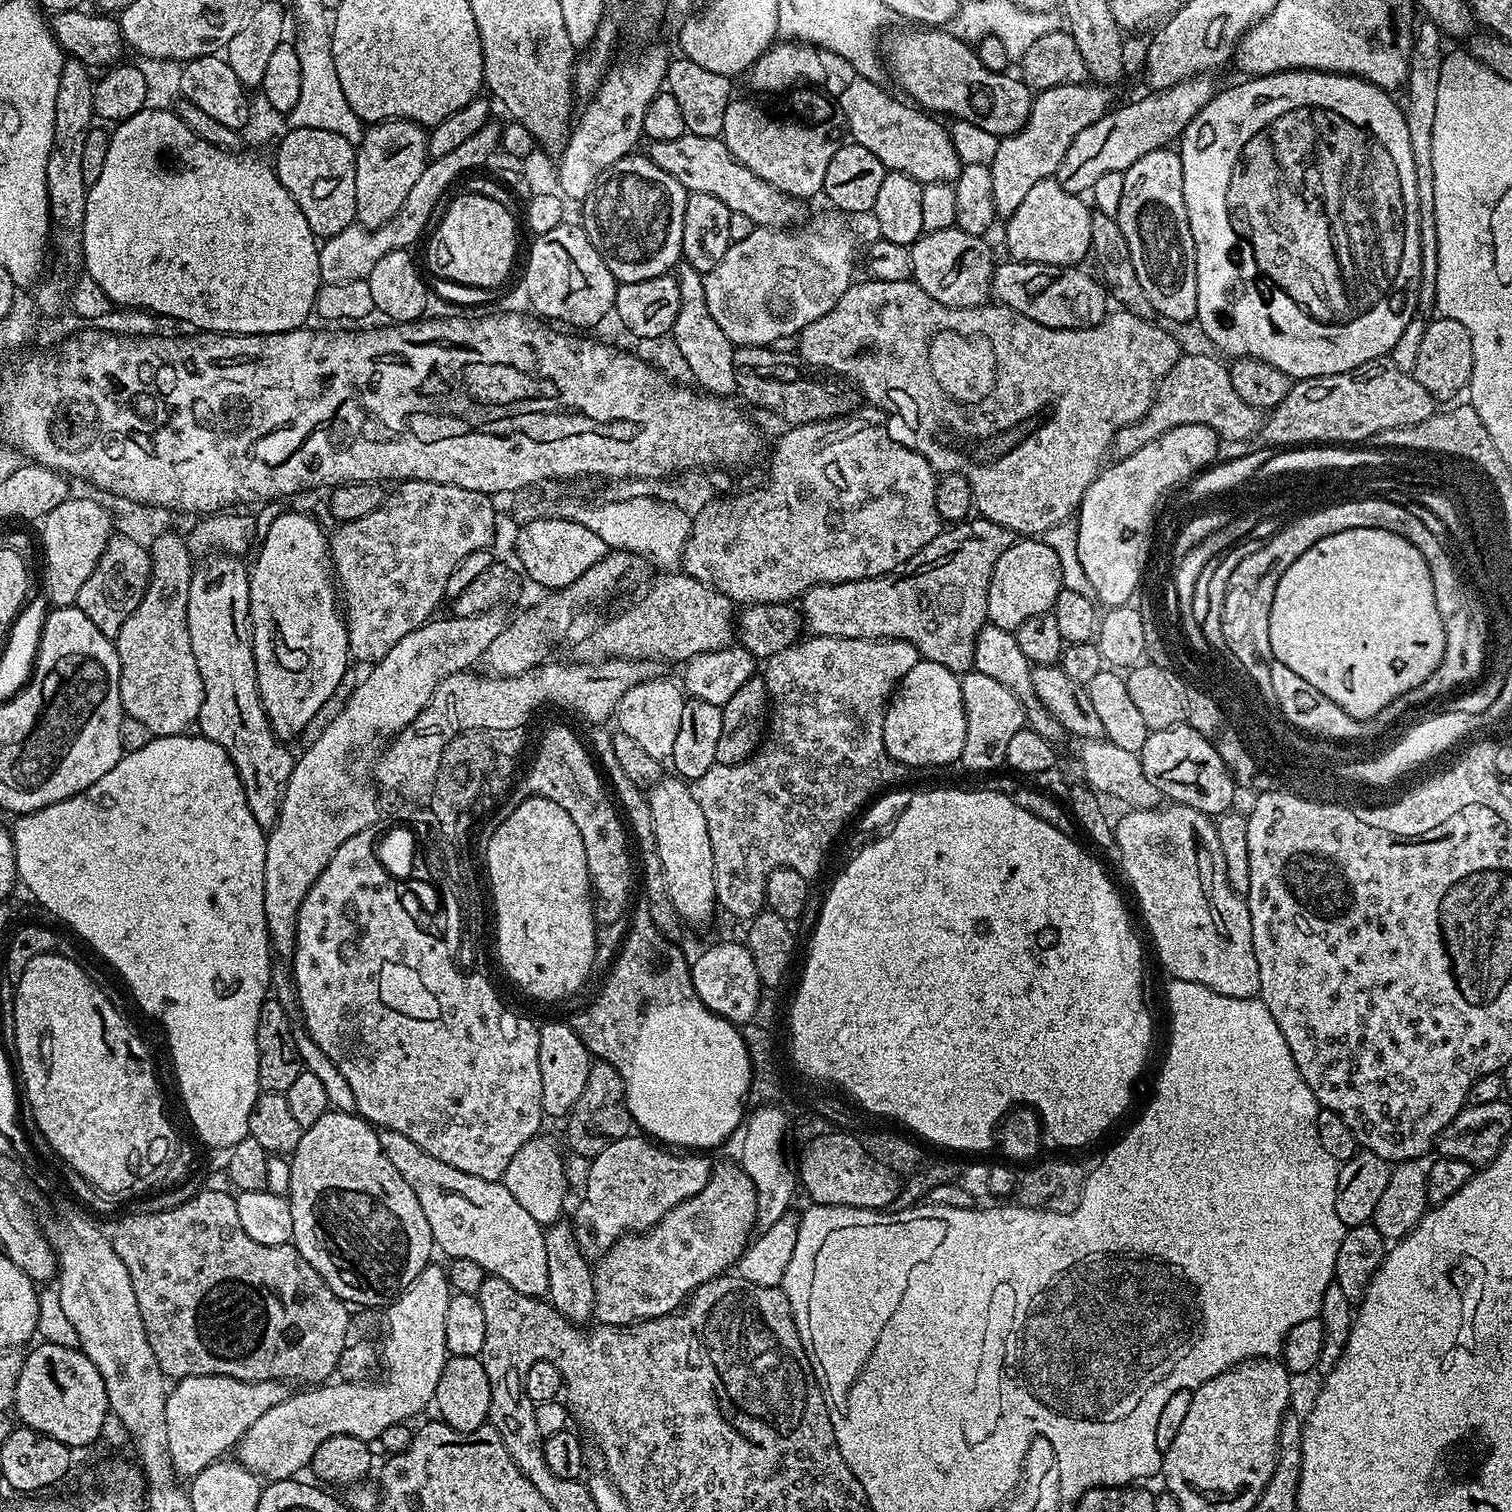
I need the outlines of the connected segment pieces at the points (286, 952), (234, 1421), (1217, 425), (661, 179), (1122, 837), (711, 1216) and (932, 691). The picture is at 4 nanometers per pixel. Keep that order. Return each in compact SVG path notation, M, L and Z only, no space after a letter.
M493 610L477 616L452 616L447 618L448 620L433 618L418 630L406 634L406 638L401 638L390 649L390 654L386 654L386 658L367 669L368 677L349 694L344 709L321 730L320 737L301 756L295 757L290 778L284 783L278 822L267 833L266 842L264 909L268 942L279 959L281 956L284 962L291 961L296 949L296 927L302 898L306 898L310 886L314 886L318 874L326 870L326 862L334 858L334 850L338 850L342 842L354 838L358 830L366 830L375 822L373 815L382 810L381 805L376 804L376 796L372 793L373 785L368 785L364 781L360 757L364 752L372 752L376 747L379 749L380 740L387 741L412 724L414 718L418 718L418 714L422 714L422 710L430 702L430 694L443 680L450 678L455 672L471 669L479 661L486 646L490 646L490 642L494 642L494 638L498 638L498 634L504 628L506 616L502 613L503 611Z
M187 1376L176 1380L171 1385L166 1402L166 1426L168 1427L168 1445L172 1455L172 1465L177 1477L191 1478L196 1476L206 1466L216 1463L228 1451L235 1449L241 1438L270 1410L270 1406L278 1406L290 1394L287 1383L278 1380L263 1380L250 1382L229 1376Z
M1200 352L1193 356L1181 355L1180 361L1156 385L1156 396L1148 408L1148 415L1142 417L1137 424L1116 432L1114 452L1117 457L1129 456L1134 454L1134 450L1142 450L1146 442L1166 434L1166 430L1174 430L1174 426L1210 426L1224 442L1248 440L1259 433L1262 427L1261 409L1246 406L1246 402L1238 398L1238 393L1230 382L1228 364L1223 359L1212 356L1203 356Z
M636 155L623 156L607 168L582 204L584 233L620 284L671 273L682 260L682 218L690 193L649 156Z
M1164 802L1150 809L1131 809L1125 811L1125 816L1115 821L1114 824L1114 848L1120 851L1120 868L1140 903L1140 912L1148 923L1148 932L1152 935L1152 944L1156 947L1156 956L1160 964L1169 973L1173 980L1189 980L1198 982L1218 994L1226 994L1230 998L1256 998L1260 994L1260 979L1258 978L1258 958L1254 958L1254 942L1252 941L1252 927L1250 926L1250 910L1247 899L1241 893L1236 892L1226 878L1226 858L1222 858L1222 845L1218 842L1216 825L1213 817L1205 812L1194 810L1185 804Z
M724 1164L721 1168L719 1165L719 1167L713 1171L710 1182L706 1182L706 1186L702 1186L702 1190L698 1194L694 1194L690 1198L686 1198L678 1206L674 1206L674 1210L667 1212L664 1217L661 1218L654 1227L649 1228L647 1232L621 1236L614 1247L595 1261L594 1275L592 1277L592 1281L594 1282L594 1302L596 1303L595 1319L599 1321L601 1325L607 1326L610 1324L636 1324L640 1320L673 1315L673 1313L691 1297L698 1286L702 1286L708 1280L713 1280L715 1276L725 1275L725 1273L735 1265L736 1261L745 1253L745 1249L748 1248L750 1241L753 1239L756 1226L755 1218L756 1190L754 1182L747 1176L744 1169L736 1164Z
M921 658L910 670L910 674L898 681L884 710L882 738L886 746L886 754L894 758L897 764L906 764L909 769L936 768L939 764L956 764L962 754L962 746L966 742L966 712L962 702L960 676L946 670L946 666L938 666L938 662L930 662Z

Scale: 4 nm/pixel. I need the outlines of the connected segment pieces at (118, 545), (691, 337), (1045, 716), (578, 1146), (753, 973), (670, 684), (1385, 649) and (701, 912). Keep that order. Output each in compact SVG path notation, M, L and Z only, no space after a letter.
M113 535L108 542L108 549L98 558L98 566L94 566L94 574L90 574L90 578L82 582L82 590L78 590L75 607L80 608L82 614L86 614L86 618L90 618L90 622L94 622L94 626L98 626L98 630L102 630L102 634L106 634L109 638L116 637L118 630L122 630L122 622L130 618L138 602L142 602L142 594L146 594L152 557L149 549L145 545L143 548L140 543L139 539L131 540L124 535Z
M684 266L679 269L676 281L678 292L682 294L682 306L678 308L678 318L674 318L671 339L676 339L676 348L680 351L689 374L701 384L699 387L707 395L731 397L733 395L731 392L738 384L738 378L734 374L736 348L730 342L730 338L722 334L718 322L714 322L710 310L706 307L706 286L703 275Z
M985 624L976 639L972 667L975 671L986 674L986 678L994 678L994 682L1002 682L1002 686L1006 686L1006 690L1010 690L1010 694L1014 694L1020 699L1020 705L1024 707L1027 727L1033 728L1042 738L1046 738L1049 742L1056 742L1059 736L1065 735L1064 728L1054 718L1054 714L1050 714L1050 710L1046 710L1046 706L1042 706L1042 702L1038 702L1038 694L1034 694L1034 682L1032 681L1034 666L1018 647L1015 632L1002 630L1002 626Z
M596 1060L590 1066L590 1078L586 1078L586 1090L582 1090L582 1098L573 1106L566 1117L568 1123L568 1144L580 1156L591 1158L597 1156L610 1142L618 1142L618 1138L626 1138L633 1131L634 1121L628 1103L624 1097L624 1079L614 1066L605 1060Z
M728 940L725 944L716 944L713 948L706 949L697 960L693 959L690 967L694 990L698 990L698 998L702 998L711 1012L737 1026L744 1026L747 1020L755 1021L762 985L746 943L735 944Z
M653 678L638 682L638 686L630 686L626 694L622 694L620 704L614 713L614 720L619 731L630 734L653 756L661 762L667 761L674 750L674 742L678 739L678 726L682 723L682 706L686 699L681 685L672 680Z
M1351 528L1350 530L1342 530L1342 534L1330 534L1330 538L1322 538L1318 542L1314 542L1314 546L1310 546L1293 564L1288 567L1282 574L1282 578L1278 578L1276 583L1276 589L1274 590L1274 602L1270 606L1270 646L1272 647L1272 654L1276 660L1284 659L1284 664L1292 664L1292 669L1299 677L1306 679L1310 682L1310 685L1315 689L1320 690L1326 698L1330 698L1331 702L1336 702L1339 707L1346 712L1346 714L1352 716L1358 720L1370 720L1373 716L1378 714L1384 706L1390 706L1390 702L1394 702L1400 695L1406 694L1408 691L1413 690L1419 683L1424 683L1430 674L1434 673L1434 670L1439 663L1442 662L1443 650L1446 646L1446 634L1444 633L1444 624L1442 618L1438 614L1438 606L1436 605L1436 595L1434 594L1434 582L1432 581L1432 575L1428 569L1428 563L1422 554L1415 548L1410 542L1406 542L1406 538L1402 538L1398 534L1390 534L1390 530L1378 530L1377 528Z
M679 778L660 780L647 793L647 798L654 822L657 852L662 870L665 871L667 889L673 898L674 910L685 925L704 924L711 918L712 911L717 911L718 908L714 890L714 850L710 850L710 830L706 830L706 817L702 815L698 802L694 802L691 787Z

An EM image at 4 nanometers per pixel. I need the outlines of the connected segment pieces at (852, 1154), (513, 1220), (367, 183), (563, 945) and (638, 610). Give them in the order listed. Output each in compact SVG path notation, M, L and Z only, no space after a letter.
M833 1130L825 1137L807 1141L806 1147L798 1162L798 1184L808 1191L812 1204L884 1210L897 1203L902 1183L899 1175L868 1156L856 1136Z
M382 1128L377 1131L379 1145L382 1146L394 1168L402 1174L414 1194L430 1225L433 1243L448 1255L449 1259L477 1262L487 1275L496 1276L510 1283L514 1290L527 1296L545 1297L549 1288L549 1259L546 1256L545 1229L534 1221L529 1213L514 1199L514 1194L506 1188L503 1181L475 1178L465 1171L455 1170L433 1155L426 1154L417 1143L398 1131Z
M381 120L373 123L367 129L360 144L355 145L356 150L356 173L354 174L354 198L356 199L355 223L361 224L363 228L381 228L387 220L394 218L398 210L402 210L402 202L406 202L406 194L422 170L428 155L428 132L425 125L416 124L413 120Z
M532 796L524 800L514 814L498 826L493 837L489 839L488 846L483 851L483 863L486 865L486 884L490 889L490 904L496 907L496 952L500 955L500 964L504 972L525 992L536 1000L564 1000L572 996L588 980L588 975L593 975L593 964L596 952L596 933L598 925L594 911L594 897L592 895L592 878L586 866L586 850L582 846L582 834L578 834L578 826L574 826L570 814L562 810L555 802L545 796Z
M672 570L660 575L664 576L658 577L652 585L649 583L643 589L645 592L629 608L622 609L617 616L610 617L605 624L587 633L588 652L592 655L589 657L687 662L696 655L722 650L734 644L732 599L709 584L698 582L698 578L685 576L683 571Z

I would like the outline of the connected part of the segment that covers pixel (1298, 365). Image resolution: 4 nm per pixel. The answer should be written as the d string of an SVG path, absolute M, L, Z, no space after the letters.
M1301 70L1298 72L1275 72L1272 76L1253 76L1244 78L1241 84L1228 88L1225 92L1217 91L1194 114L1194 118L1185 126L1183 134L1178 137L1178 151L1182 158L1182 194L1186 202L1186 218L1190 222L1190 234L1194 238L1196 251L1196 281L1198 282L1198 306L1196 307L1195 323L1200 324L1204 336L1217 348L1217 353L1228 358L1249 356L1262 362L1270 362L1278 370L1291 376L1293 381L1309 380L1330 374L1342 374L1354 370L1371 360L1379 360L1391 353L1394 342L1402 335L1402 330L1410 326L1418 312L1418 293L1420 291L1420 239L1418 238L1418 186L1414 186L1414 157L1410 155L1410 134L1406 131L1404 109L1392 101L1391 91L1374 86L1369 80L1357 76L1344 76L1340 72L1313 72Z

